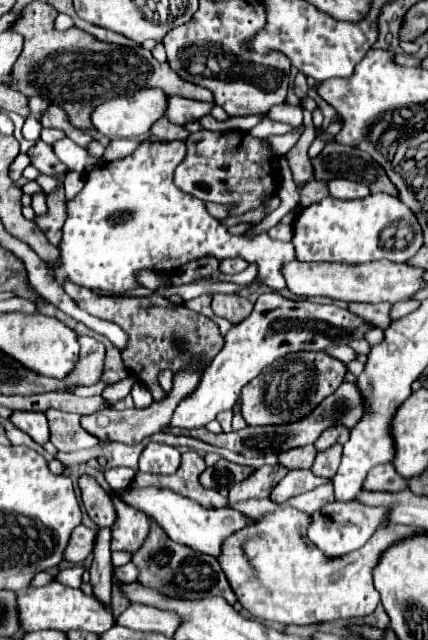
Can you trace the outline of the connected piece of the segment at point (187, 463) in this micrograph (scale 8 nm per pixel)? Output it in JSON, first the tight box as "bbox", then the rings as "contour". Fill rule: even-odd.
{"bbox":[130,451,228,507],"contour":[[[188,451],[182,455],[182,463],[176,473],[172,475],[154,475],[154,473],[136,473],[134,481],[130,487],[146,487],[146,485],[156,485],[156,487],[168,487],[184,497],[190,497],[192,501],[200,503],[202,507],[226,507],[228,499],[222,497],[214,489],[204,489],[198,481],[202,471],[206,469],[204,459],[196,451]]]}

